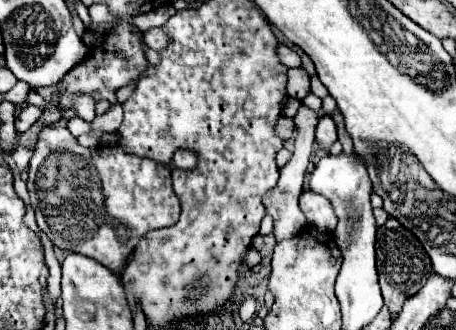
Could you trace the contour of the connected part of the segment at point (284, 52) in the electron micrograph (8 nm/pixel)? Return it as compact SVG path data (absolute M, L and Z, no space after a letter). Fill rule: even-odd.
M284 44L278 46L278 56L280 56L282 64L288 66L288 68L297 68L302 64L302 62L300 62L300 56L298 56L294 50L290 50L288 46L284 46Z

